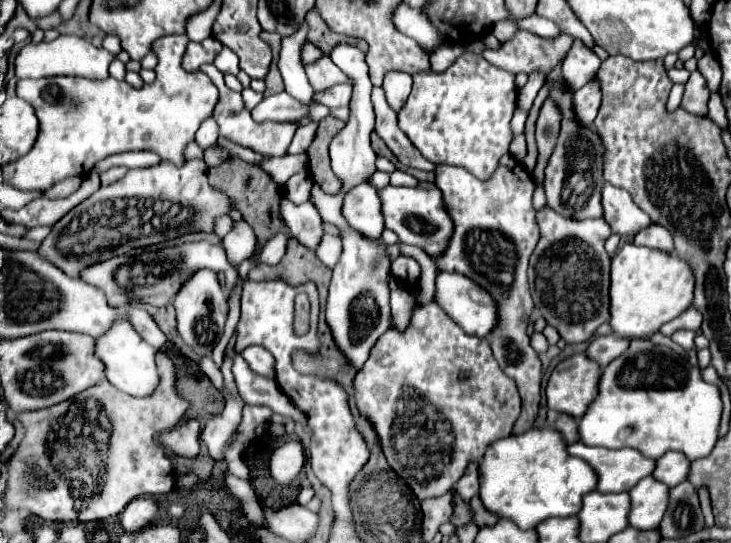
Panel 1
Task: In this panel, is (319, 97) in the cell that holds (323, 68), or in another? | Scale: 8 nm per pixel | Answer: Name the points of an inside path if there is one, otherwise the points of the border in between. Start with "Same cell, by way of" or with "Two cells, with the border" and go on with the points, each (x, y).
Two cells, with the border (314, 91), (323, 91), (324, 89), (327, 89), (328, 87), (331, 87), (335, 84), (345, 84), (345, 82), (348, 82), (349, 84), (352, 83)

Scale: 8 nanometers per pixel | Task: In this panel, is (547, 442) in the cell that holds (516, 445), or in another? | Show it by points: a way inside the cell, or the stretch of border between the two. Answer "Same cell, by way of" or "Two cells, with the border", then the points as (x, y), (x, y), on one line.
Same cell, by way of (517, 453)

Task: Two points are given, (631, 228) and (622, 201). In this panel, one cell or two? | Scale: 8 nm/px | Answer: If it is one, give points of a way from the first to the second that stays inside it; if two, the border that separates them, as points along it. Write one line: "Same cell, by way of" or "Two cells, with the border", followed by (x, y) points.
Same cell, by way of (624, 215)

